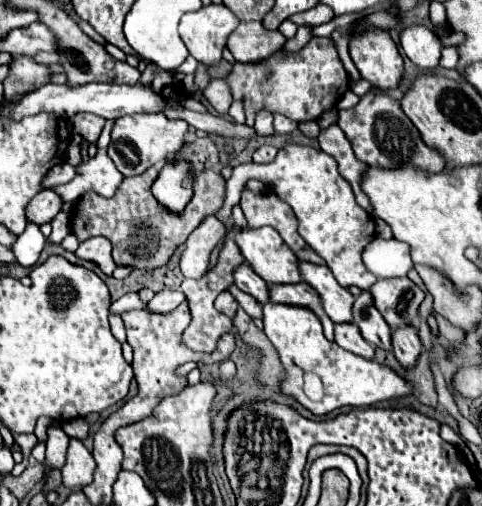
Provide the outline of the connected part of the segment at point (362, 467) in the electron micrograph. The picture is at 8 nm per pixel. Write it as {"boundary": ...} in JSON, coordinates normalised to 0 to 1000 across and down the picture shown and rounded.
{"boundary":[[[662,883],[662,887],[670,887],[670,895],[716,895],[716,899],[724,899],[741,915],[745,939],[753,947],[753,962],[761,962],[761,955],[766,955],[766,943],[761,943],[761,911],[757,911],[757,903],[741,887],[732,887],[732,883]]]}

